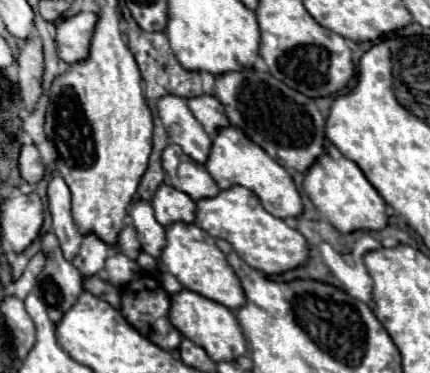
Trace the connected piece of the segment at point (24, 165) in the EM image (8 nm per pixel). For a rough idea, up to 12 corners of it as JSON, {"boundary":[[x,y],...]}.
{"boundary":[[22,145],[20,177],[38,183],[46,167],[34,145]]}

